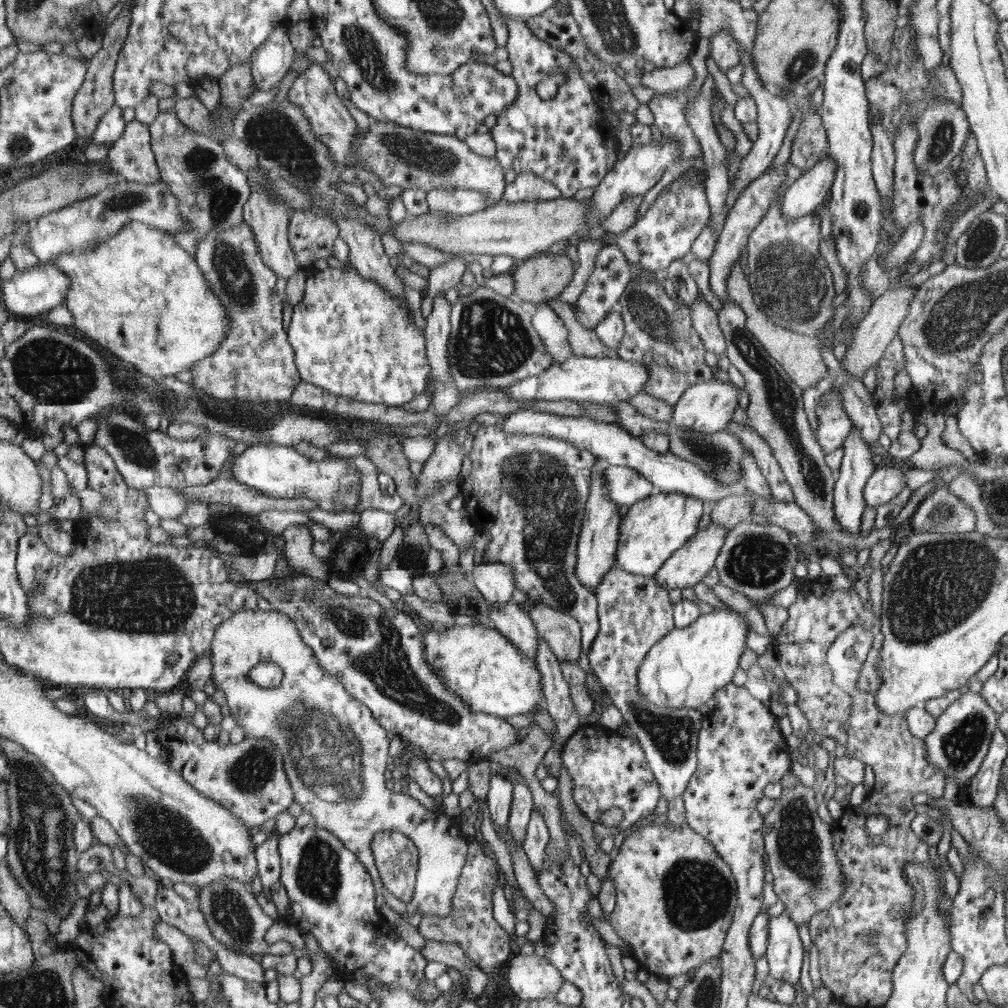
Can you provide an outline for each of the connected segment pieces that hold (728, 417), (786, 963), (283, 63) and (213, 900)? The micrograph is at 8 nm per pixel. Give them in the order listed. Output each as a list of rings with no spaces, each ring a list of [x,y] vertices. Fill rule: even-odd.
[[[716,378],[702,380],[687,388],[672,411],[673,424],[682,431],[697,431],[700,433],[714,433],[727,428],[732,421],[734,411],[738,406],[738,394],[740,388],[731,380],[723,382]]]
[[[780,914],[769,918],[767,956],[770,975],[784,984],[798,987],[804,948],[797,925]]]
[[[279,25],[268,41],[252,54],[253,84],[258,91],[278,87],[288,72],[295,54],[288,35],[288,28]]]
[[[224,877],[198,890],[198,910],[204,916],[212,937],[225,948],[250,956],[268,953],[265,934],[275,923],[264,914],[248,886],[234,877]]]

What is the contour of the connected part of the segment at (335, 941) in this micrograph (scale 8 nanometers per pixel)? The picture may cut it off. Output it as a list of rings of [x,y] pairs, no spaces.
[[[313,823],[303,828],[293,827],[290,832],[280,835],[278,843],[278,854],[281,856],[280,882],[284,885],[290,900],[290,908],[292,912],[290,920],[298,927],[298,931],[300,931],[302,935],[312,934],[312,936],[314,936],[318,946],[320,946],[322,949],[322,953],[332,962],[331,964],[334,969],[332,977],[337,975],[344,982],[354,982],[356,984],[362,985],[367,989],[367,985],[372,985],[373,982],[371,981],[375,981],[388,991],[403,989],[408,992],[412,992],[412,996],[416,996],[416,998],[422,1001],[422,997],[420,997],[421,981],[425,980],[424,966],[426,966],[427,958],[424,957],[420,951],[416,951],[414,947],[404,942],[404,940],[400,940],[400,938],[398,938],[397,932],[390,930],[390,928],[384,924],[382,916],[380,916],[380,914],[378,914],[378,910],[376,910],[376,902],[374,902],[374,886],[372,886],[373,878],[370,878],[371,874],[368,874],[368,872],[366,872],[366,868],[360,864],[358,856],[351,850],[348,850],[347,847],[344,846],[343,842],[340,842],[340,839],[336,838],[332,832],[328,832],[326,828],[318,828]]]

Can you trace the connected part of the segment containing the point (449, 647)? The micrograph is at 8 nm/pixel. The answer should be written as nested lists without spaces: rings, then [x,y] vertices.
[[[474,623],[439,632],[428,626],[424,631],[424,658],[470,711],[506,719],[533,712],[545,700],[536,661],[526,658],[511,639],[494,627]]]

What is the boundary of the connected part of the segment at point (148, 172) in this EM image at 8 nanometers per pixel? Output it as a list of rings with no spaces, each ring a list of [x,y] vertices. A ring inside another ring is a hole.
[[[136,118],[126,124],[124,133],[111,146],[106,159],[110,167],[128,182],[164,182],[151,149],[150,126]]]

